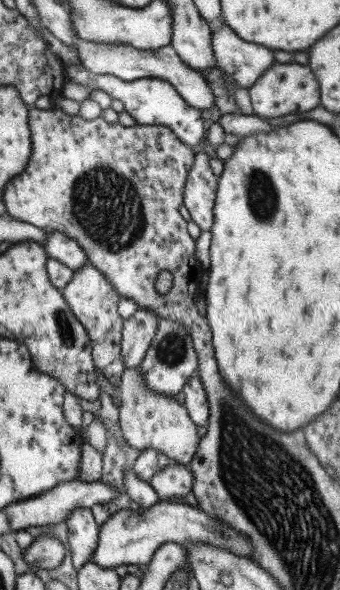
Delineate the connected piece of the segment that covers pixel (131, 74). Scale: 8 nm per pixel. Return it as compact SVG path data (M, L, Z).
M78 38L75 42L80 65L90 74L95 75L114 75L122 81L133 81L141 78L160 78L168 82L176 90L177 95L192 108L200 111L210 109L214 106L215 98L203 77L203 73L191 69L174 52L170 45L159 49L140 49L129 48L124 44L93 44Z

